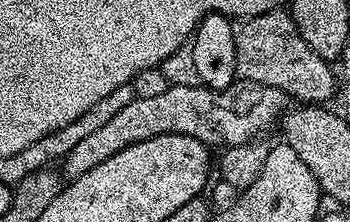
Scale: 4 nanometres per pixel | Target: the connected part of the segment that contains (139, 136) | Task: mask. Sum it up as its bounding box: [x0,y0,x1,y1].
[64,82,287,178]

